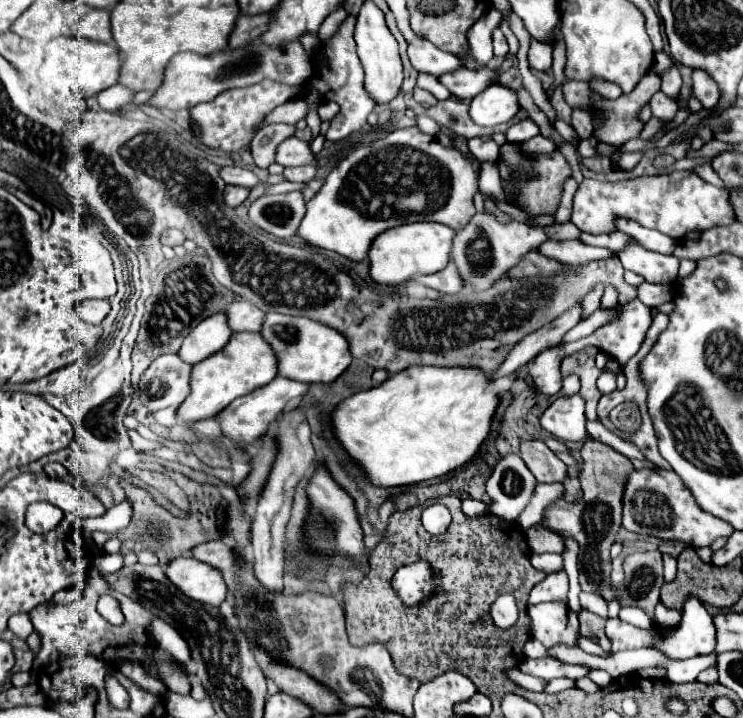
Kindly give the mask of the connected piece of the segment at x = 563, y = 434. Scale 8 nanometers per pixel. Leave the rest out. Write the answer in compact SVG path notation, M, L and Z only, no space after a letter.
M579 395L559 397L541 417L541 427L559 441L585 441L585 401Z

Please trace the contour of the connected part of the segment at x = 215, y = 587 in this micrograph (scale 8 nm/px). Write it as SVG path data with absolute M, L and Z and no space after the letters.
M181 557L165 567L165 575L185 595L209 605L221 605L227 597L227 585L219 569L197 561L193 557Z

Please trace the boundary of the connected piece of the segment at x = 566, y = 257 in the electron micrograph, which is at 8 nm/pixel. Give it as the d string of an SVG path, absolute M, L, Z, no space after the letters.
M579 240L567 241L546 241L541 245L541 253L555 261L565 261L565 263L585 263L585 261L595 261L595 259L607 259L609 255L615 255L609 249L603 247L593 247L581 243Z

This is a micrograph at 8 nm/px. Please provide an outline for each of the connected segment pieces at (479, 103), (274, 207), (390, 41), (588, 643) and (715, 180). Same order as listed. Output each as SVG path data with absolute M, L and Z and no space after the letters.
M491 85L471 101L469 115L477 125L499 125L511 121L519 111L517 93L503 85Z
M301 191L285 195L263 195L249 209L249 219L257 227L281 239L295 237L303 217L305 217L305 199Z
M365 1L361 11L359 11L357 25L355 25L355 41L357 41L357 55L359 55L363 71L365 71L363 87L365 87L367 95L377 105L389 103L391 99L397 97L397 93L401 89L403 67L401 67L401 59L399 59L397 41L395 41L395 37L391 35L391 31L385 25L383 11L379 7L375 7L373 1Z
M582 635L579 637L578 646L585 652L593 655L607 657L613 654L611 651L604 651L596 642Z
M699 165L699 167L695 167L693 169L693 173L697 173L699 177L703 177L707 183L711 183L711 185L717 185L719 189L723 189L725 185L723 185L723 181L719 179L719 175L713 171L713 167L711 165Z

